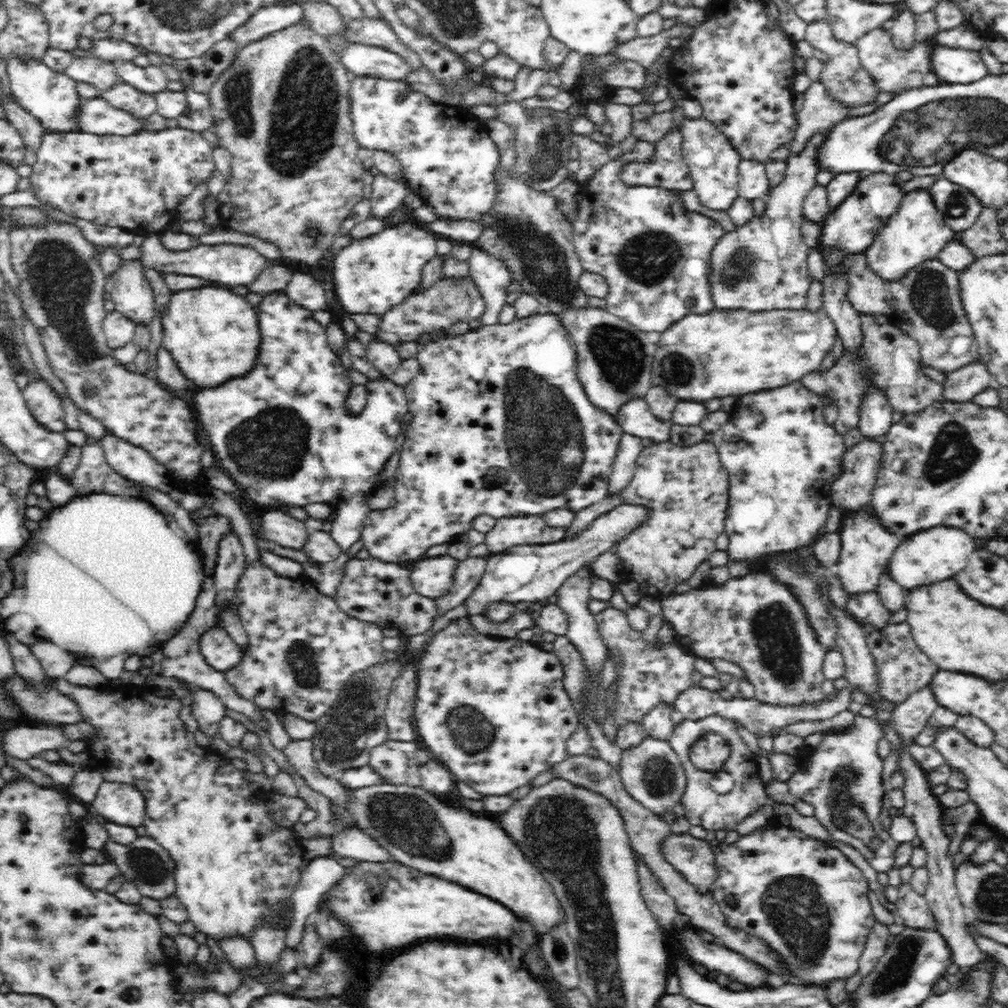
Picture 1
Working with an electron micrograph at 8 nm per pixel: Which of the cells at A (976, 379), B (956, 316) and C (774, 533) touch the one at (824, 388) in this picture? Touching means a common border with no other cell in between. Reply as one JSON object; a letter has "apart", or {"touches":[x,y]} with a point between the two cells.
{"A":{"touches":[941,391]},"B":{"touches":[911,338]},"C":{"touches":[809,390]}}

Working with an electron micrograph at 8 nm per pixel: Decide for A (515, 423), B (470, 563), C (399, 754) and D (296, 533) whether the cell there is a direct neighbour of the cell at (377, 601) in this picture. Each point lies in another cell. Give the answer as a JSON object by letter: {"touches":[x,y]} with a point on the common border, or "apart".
{"A":{"touches":[389,561]},"B":{"touches":[438,606]},"C":"apart","D":"apart"}

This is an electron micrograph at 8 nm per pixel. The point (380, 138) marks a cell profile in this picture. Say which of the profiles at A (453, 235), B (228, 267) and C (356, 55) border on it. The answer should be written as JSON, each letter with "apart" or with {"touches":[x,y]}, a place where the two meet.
{"A":{"touches":[457,218]},"B":"apart","C":{"touches":[378,76]}}

